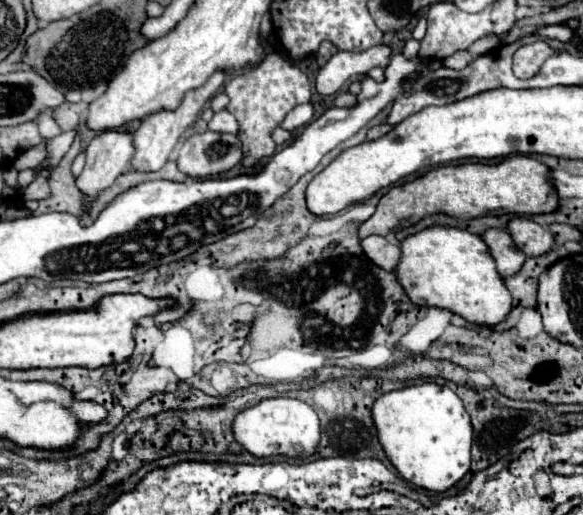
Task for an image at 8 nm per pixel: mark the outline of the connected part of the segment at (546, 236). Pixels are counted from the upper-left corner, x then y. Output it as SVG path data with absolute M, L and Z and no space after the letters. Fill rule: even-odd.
M521 216L507 222L507 232L525 256L541 256L553 246L553 236L547 228Z

